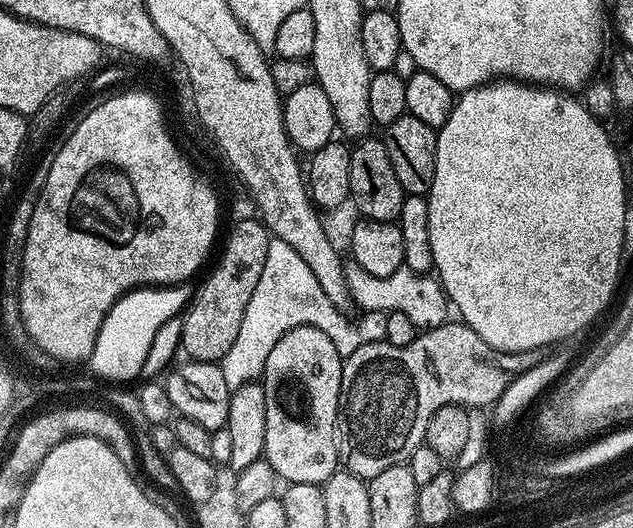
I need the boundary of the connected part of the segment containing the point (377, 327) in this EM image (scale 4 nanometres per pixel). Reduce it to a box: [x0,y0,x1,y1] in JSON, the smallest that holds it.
[218,239,384,390]

